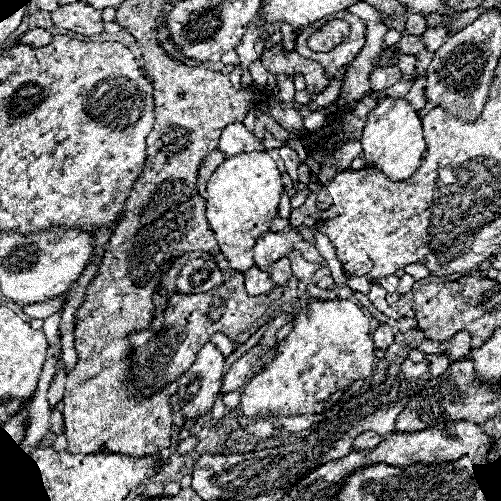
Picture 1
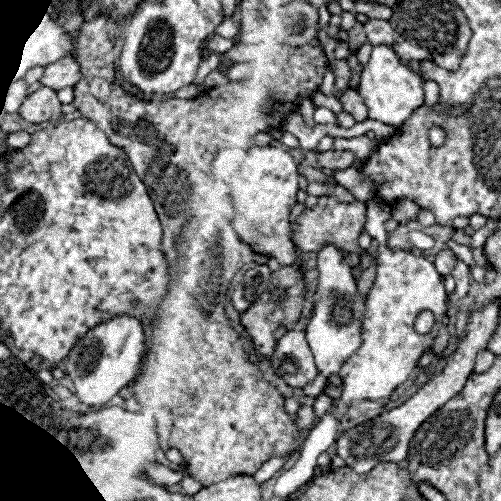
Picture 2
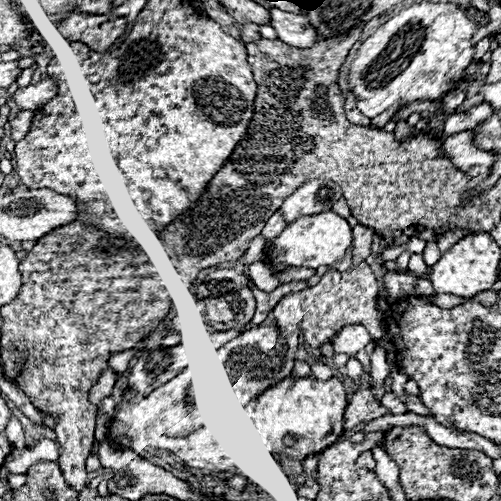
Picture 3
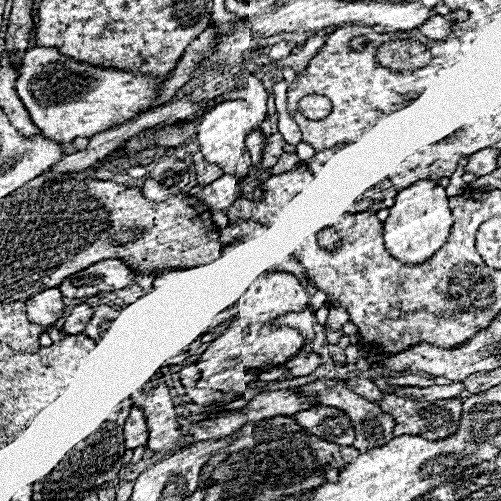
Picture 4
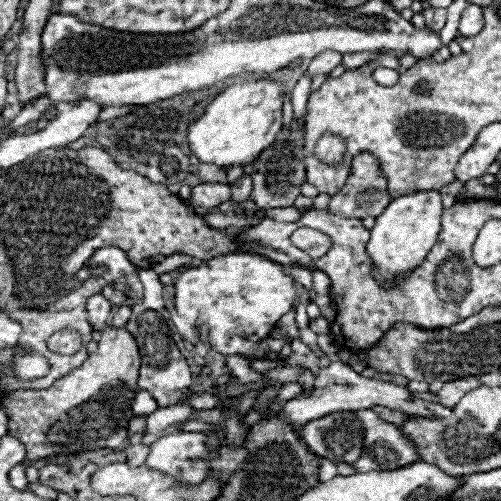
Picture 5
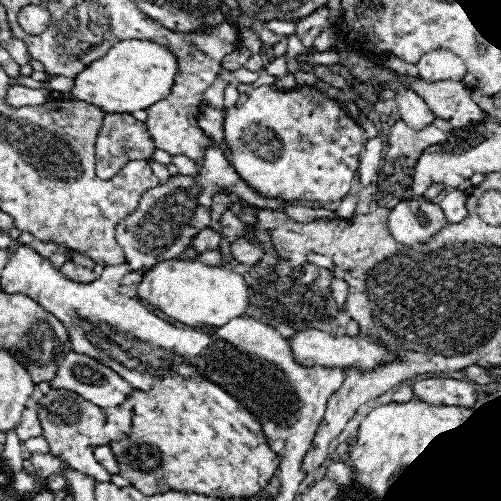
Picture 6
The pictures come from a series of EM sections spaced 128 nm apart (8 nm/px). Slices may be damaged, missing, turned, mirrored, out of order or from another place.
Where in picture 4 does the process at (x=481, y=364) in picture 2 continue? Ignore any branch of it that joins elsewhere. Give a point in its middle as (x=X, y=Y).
(x=211, y=429)

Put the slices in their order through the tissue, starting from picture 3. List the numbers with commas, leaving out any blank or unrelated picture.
3, 2, 1, 4, 5, 6

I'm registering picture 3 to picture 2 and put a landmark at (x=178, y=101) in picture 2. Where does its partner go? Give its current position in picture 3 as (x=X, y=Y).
(x=347, y=120)

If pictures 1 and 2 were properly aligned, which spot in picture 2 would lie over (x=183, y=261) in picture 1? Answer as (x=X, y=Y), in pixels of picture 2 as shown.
(x=228, y=280)

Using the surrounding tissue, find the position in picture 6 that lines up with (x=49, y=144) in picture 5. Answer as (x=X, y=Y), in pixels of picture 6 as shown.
(x=379, y=341)

